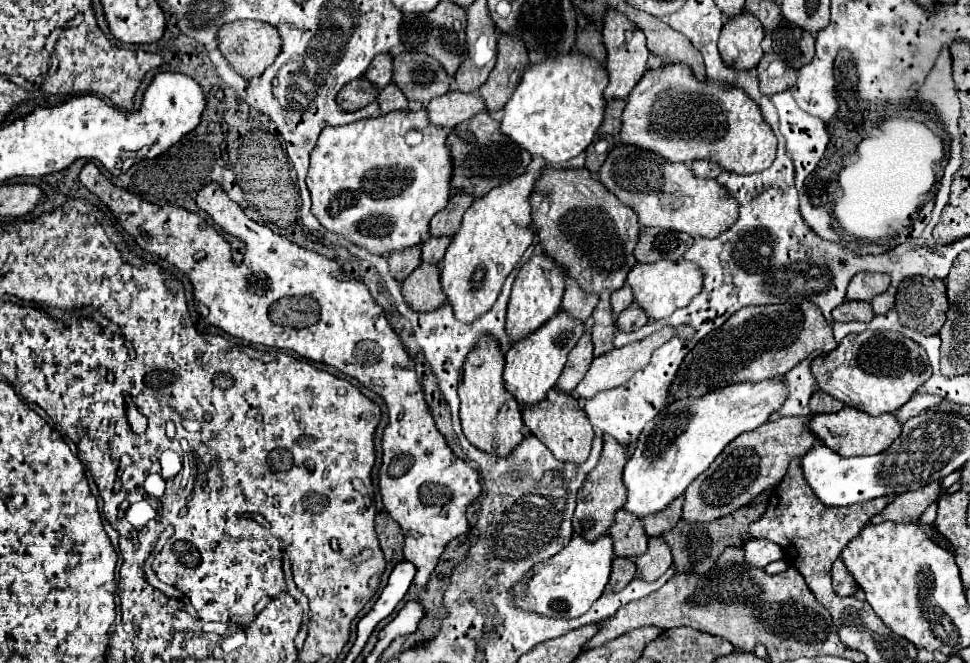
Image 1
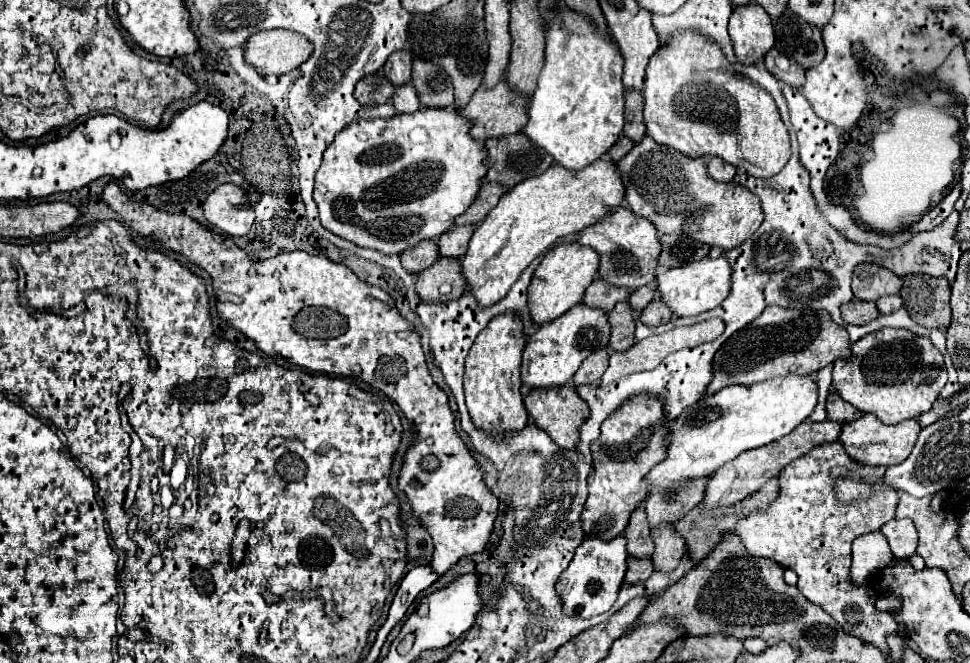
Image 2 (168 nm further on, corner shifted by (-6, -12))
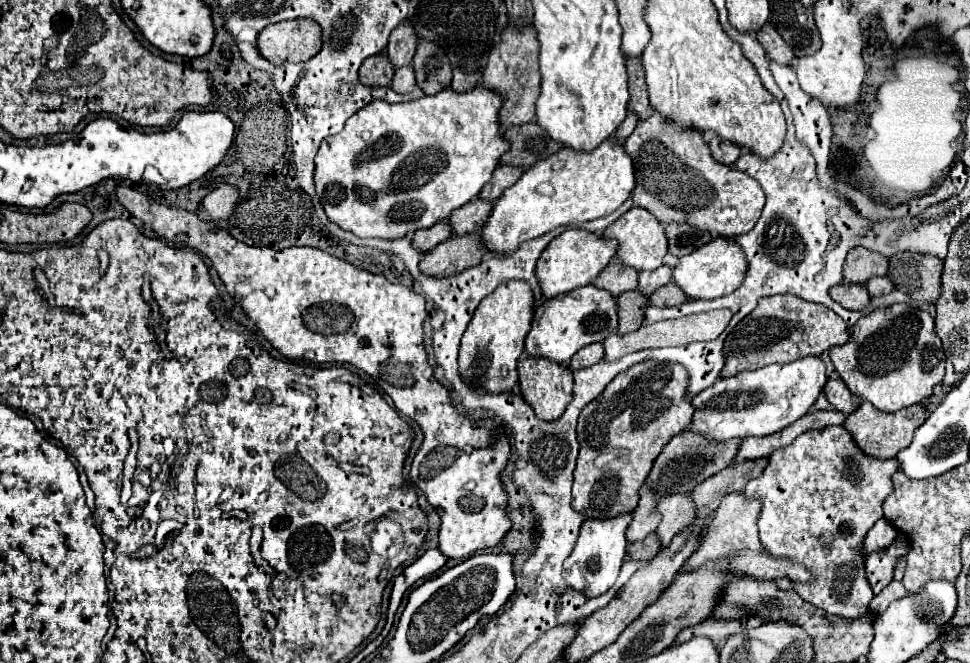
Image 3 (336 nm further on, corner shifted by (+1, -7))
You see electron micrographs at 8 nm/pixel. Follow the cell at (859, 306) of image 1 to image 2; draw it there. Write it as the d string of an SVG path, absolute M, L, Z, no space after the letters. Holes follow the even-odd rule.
M853 298L843 304L841 314L847 324L865 324L865 322L873 320L875 316L879 316L879 310L877 310L875 302L859 302L857 298Z

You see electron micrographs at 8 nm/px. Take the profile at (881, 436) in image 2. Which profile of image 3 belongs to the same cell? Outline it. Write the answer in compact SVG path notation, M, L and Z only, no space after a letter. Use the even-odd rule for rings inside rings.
M862 401L862 405L846 417L844 427L848 429L848 433L852 435L856 445L866 455L872 455L876 459L890 459L890 457L896 457L898 451L902 451L910 445L914 429L918 425L922 425L924 419L926 419L926 409L922 405L910 405L908 409L900 409L900 411L888 415L888 413L880 413L878 409L874 409L872 403Z

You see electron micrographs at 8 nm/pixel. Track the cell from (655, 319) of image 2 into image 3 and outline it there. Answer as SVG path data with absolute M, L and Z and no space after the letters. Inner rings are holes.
M672 281L668 285L656 289L650 295L650 305L654 305L654 307L674 307L674 305L680 305L684 301L688 301L688 299L680 293L680 289L676 289L676 285Z

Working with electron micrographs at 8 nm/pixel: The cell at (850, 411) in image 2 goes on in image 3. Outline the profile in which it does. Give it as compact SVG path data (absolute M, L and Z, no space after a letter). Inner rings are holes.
M832 377L828 379L828 383L824 385L824 393L826 393L826 399L830 401L830 405L836 409L836 411L842 411L844 415L850 415L852 411L856 411L862 403L860 397L848 393L846 385L842 379L838 377Z

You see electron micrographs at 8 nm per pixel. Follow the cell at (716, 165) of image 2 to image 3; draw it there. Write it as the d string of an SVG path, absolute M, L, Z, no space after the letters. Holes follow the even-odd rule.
M714 137L710 141L710 151L712 151L712 157L722 165L734 165L736 159L740 157L740 147L738 145L728 145L728 143L720 141L718 137Z

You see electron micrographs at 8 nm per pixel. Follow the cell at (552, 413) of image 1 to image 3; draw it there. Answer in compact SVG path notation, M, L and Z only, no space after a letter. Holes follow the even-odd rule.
M526 357L518 363L518 379L524 401L534 409L540 419L556 421L564 415L574 395L574 379L568 365L552 365L552 361L532 361L532 357Z

